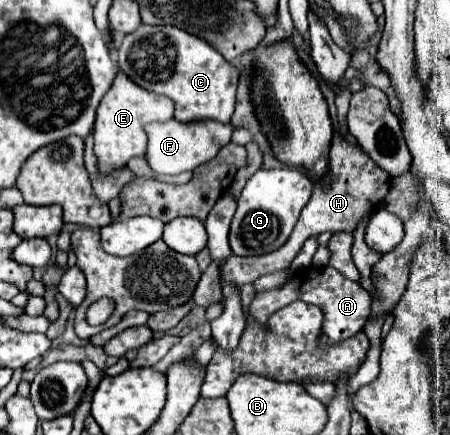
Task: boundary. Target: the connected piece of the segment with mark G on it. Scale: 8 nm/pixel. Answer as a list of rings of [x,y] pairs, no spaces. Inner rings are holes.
[[[271,168],[257,170],[245,184],[239,206],[229,230],[229,246],[237,256],[257,256],[277,250],[287,242],[299,220],[301,210],[309,202],[313,192],[313,180],[299,170],[291,168]]]

